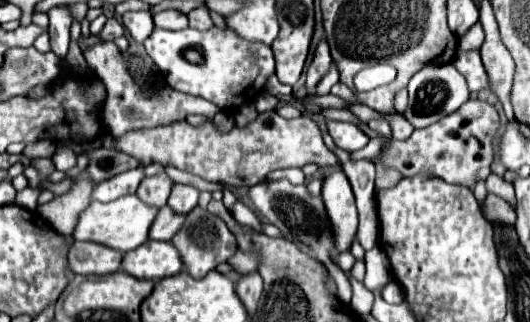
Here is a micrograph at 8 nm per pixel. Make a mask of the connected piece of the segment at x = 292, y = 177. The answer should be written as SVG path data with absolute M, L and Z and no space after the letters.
M287 168L287 170L275 170L269 174L269 178L287 178L291 184L303 184L305 174L301 168Z

